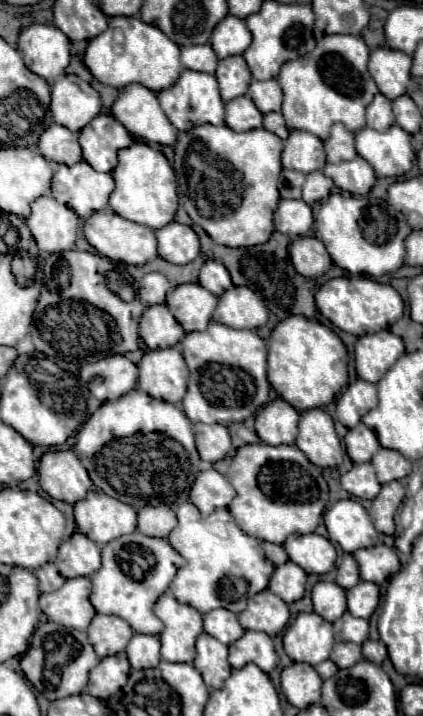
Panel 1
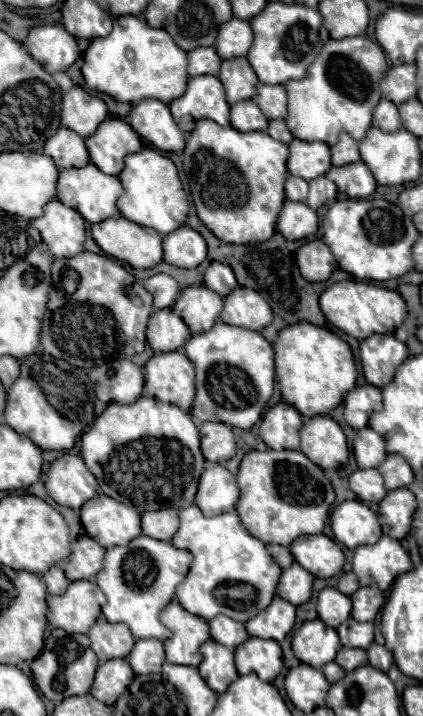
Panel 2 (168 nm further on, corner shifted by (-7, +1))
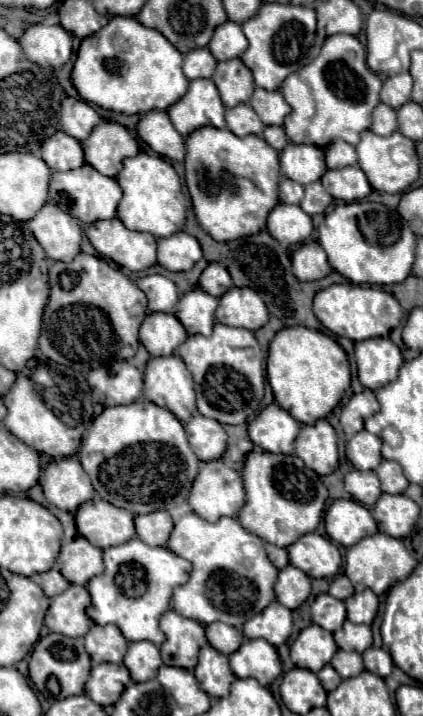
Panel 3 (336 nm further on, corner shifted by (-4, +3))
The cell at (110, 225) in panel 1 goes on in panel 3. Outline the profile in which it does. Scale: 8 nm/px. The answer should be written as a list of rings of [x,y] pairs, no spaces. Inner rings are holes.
[[[120,219],[92,223],[86,231],[92,247],[130,271],[144,271],[156,263],[156,239],[150,233],[130,231]]]

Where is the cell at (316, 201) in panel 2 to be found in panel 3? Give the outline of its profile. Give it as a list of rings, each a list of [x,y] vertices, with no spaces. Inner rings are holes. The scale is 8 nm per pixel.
[[[310,183],[304,187],[304,199],[300,201],[300,207],[308,213],[308,215],[316,215],[316,213],[324,213],[326,207],[332,203],[332,197],[324,191],[322,183]]]

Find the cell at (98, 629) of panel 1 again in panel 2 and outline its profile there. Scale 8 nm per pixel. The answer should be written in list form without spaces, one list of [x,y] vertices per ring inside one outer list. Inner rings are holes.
[[[99,617],[89,629],[89,639],[99,663],[115,657],[127,657],[135,645],[135,637],[125,623],[109,623],[105,617]]]

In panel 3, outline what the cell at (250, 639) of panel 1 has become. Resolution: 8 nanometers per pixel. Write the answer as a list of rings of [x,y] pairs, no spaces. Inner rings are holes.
[[[264,639],[242,643],[242,647],[230,655],[230,667],[236,677],[254,677],[264,687],[268,687],[278,675],[282,675],[280,657],[276,649]]]

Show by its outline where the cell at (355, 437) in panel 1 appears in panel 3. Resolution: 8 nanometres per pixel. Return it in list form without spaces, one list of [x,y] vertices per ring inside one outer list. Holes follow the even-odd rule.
[[[360,431],[346,443],[346,457],[358,471],[372,471],[382,461],[380,447],[382,441],[376,435],[368,431]]]

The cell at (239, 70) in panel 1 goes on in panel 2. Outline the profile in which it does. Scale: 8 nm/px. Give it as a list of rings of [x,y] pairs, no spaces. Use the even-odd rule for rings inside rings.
[[[235,57],[235,59],[223,61],[219,79],[225,87],[229,105],[243,101],[243,99],[251,99],[255,95],[257,83],[259,83],[255,71],[251,69],[251,65],[245,57]]]

